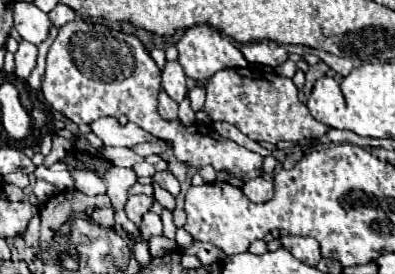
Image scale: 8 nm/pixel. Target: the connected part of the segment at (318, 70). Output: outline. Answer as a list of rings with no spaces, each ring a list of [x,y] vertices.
[[[319,61],[317,65],[311,65],[311,67],[309,67],[309,71],[305,73],[305,85],[303,85],[303,89],[299,91],[299,99],[301,99],[303,103],[309,99],[309,93],[311,93],[311,89],[313,89],[315,81],[317,81],[319,77],[323,77],[327,71],[329,71],[329,67],[327,67],[323,61]]]

